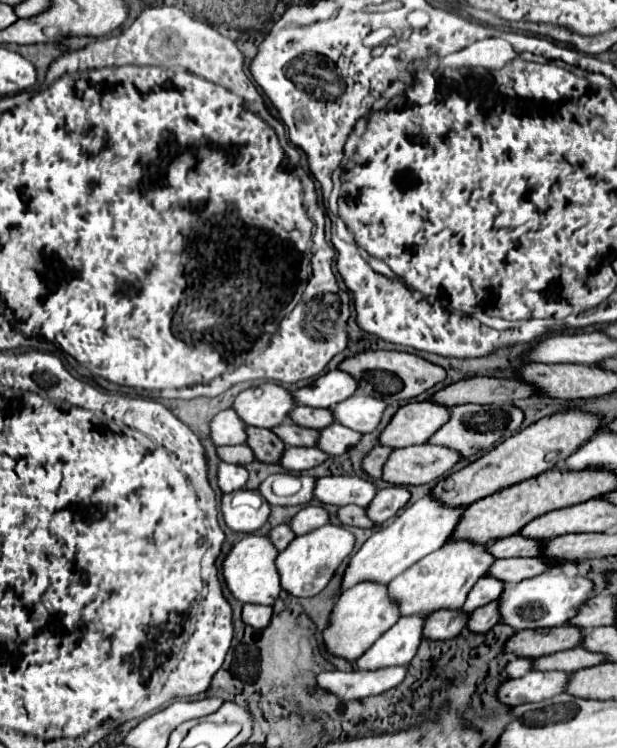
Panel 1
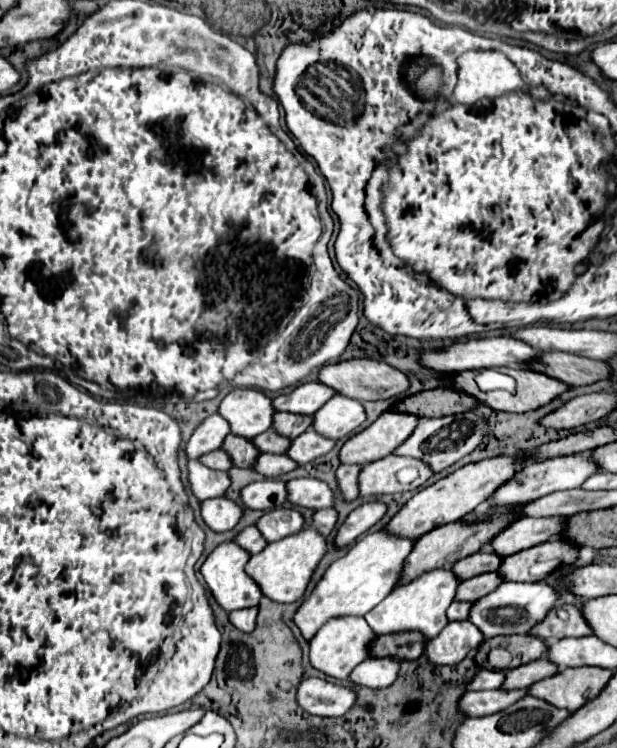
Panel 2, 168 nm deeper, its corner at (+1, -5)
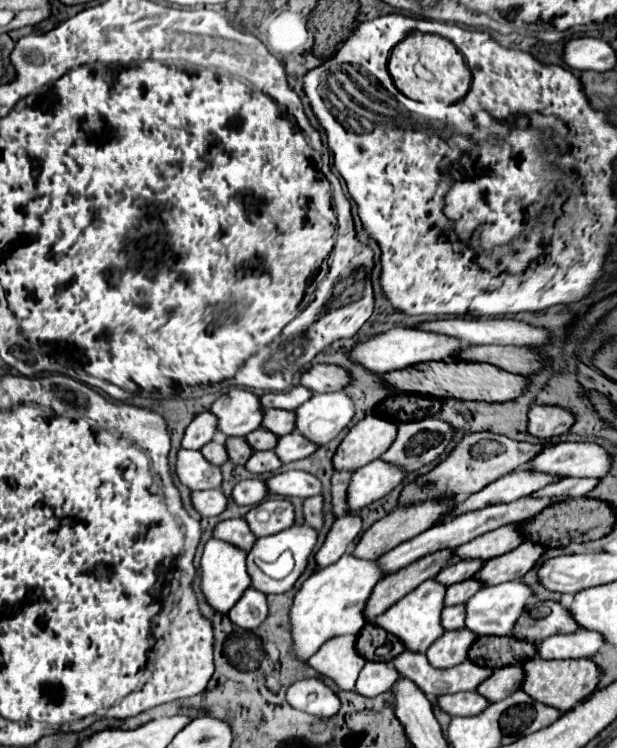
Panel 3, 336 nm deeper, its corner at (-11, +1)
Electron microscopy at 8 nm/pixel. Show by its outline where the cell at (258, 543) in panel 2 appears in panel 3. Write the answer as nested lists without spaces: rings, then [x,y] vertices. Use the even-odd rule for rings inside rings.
[[[244,518],[220,522],[214,530],[214,538],[226,540],[242,550],[250,550],[252,544],[256,542],[256,536],[252,536],[252,530],[248,530],[248,522]]]

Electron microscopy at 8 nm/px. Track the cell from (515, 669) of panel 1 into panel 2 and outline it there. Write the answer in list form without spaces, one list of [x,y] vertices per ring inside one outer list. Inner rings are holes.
[[[478,668],[472,680],[466,682],[466,690],[492,690],[500,688],[500,682],[504,682],[504,670],[486,670]]]

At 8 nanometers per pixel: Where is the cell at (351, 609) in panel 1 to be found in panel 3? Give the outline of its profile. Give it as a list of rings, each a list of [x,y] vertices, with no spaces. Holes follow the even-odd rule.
[[[338,636],[326,640],[308,664],[322,676],[332,678],[342,690],[354,690],[356,678],[366,660],[356,652],[356,636]]]

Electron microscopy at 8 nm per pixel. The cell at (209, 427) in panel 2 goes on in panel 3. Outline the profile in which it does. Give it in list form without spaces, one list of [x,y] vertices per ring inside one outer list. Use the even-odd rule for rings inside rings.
[[[202,412],[186,428],[182,448],[200,450],[204,444],[212,442],[212,438],[216,438],[216,434],[218,434],[216,432],[216,416],[212,416],[212,412]]]

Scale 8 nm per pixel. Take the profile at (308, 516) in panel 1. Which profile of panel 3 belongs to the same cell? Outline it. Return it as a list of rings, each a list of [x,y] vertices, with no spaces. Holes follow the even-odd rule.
[[[264,500],[246,516],[250,530],[262,538],[278,534],[294,524],[294,504],[290,500]]]

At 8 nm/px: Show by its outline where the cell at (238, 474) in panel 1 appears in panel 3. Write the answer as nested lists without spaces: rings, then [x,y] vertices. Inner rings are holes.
[[[180,450],[176,462],[176,474],[184,486],[190,490],[212,490],[222,486],[222,470],[214,464],[208,464],[200,450]]]

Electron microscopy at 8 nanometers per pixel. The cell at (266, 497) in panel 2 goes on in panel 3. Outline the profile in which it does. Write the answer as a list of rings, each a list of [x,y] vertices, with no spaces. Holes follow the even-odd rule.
[[[250,478],[250,480],[242,480],[234,486],[232,490],[232,498],[236,504],[240,506],[254,506],[254,504],[260,504],[264,498],[268,498],[270,492],[268,492],[268,486],[264,480],[258,480],[258,478]]]

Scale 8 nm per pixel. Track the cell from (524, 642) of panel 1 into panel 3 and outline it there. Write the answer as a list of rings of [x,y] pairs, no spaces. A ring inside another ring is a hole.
[[[480,636],[468,652],[468,658],[486,668],[524,664],[536,656],[536,644],[516,636]]]

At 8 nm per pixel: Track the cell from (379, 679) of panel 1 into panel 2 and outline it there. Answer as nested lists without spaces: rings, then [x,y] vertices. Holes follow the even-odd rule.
[[[306,678],[296,688],[296,702],[312,716],[338,718],[352,708],[356,694],[348,686],[338,686],[320,678]]]

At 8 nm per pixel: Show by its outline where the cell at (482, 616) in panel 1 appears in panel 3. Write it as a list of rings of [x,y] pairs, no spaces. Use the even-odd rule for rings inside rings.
[[[468,628],[456,632],[444,632],[426,652],[428,660],[436,668],[452,668],[468,658],[468,648],[476,642],[476,634]]]

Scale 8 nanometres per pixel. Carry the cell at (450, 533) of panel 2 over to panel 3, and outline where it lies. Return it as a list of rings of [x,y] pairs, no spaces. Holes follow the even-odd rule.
[[[452,550],[432,552],[432,554],[422,556],[420,560],[412,562],[410,566],[404,566],[402,570],[382,578],[376,584],[376,588],[372,590],[372,596],[370,596],[368,608],[366,608],[366,618],[374,620],[378,614],[386,612],[386,608],[390,608],[396,600],[400,600],[402,596],[412,592],[418,584],[422,584],[428,578],[434,578],[454,558],[452,554],[454,554]]]

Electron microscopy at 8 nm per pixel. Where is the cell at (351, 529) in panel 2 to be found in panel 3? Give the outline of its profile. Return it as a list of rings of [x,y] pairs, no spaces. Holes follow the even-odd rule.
[[[344,514],[342,518],[338,518],[326,536],[326,542],[322,544],[322,548],[316,554],[318,568],[338,562],[342,558],[342,554],[346,552],[346,548],[360,536],[360,532],[362,532],[360,516]]]

